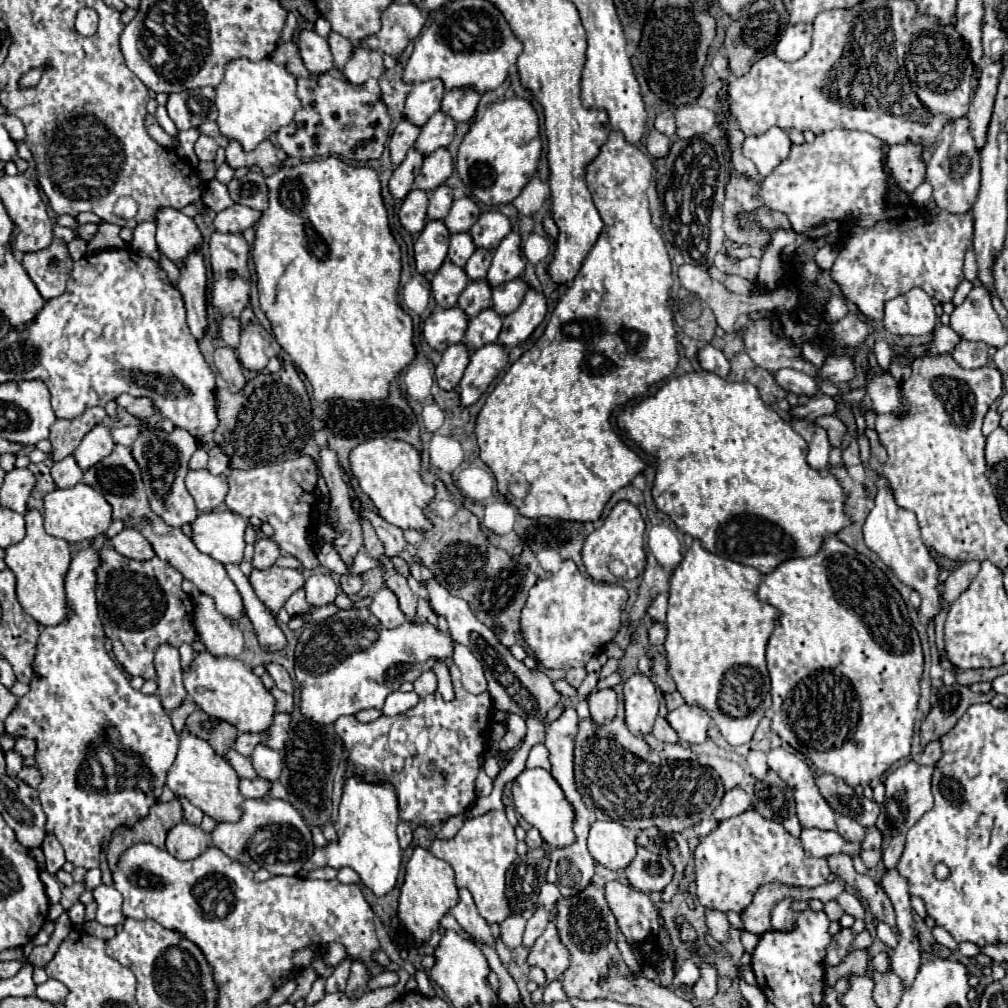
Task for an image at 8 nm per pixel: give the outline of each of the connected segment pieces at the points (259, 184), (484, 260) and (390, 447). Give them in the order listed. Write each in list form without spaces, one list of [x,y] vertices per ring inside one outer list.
[[[245,172],[239,174],[237,178],[233,178],[229,184],[229,194],[237,204],[255,208],[255,210],[267,210],[267,196],[269,196],[269,188],[265,184],[265,176],[263,174],[255,174],[255,172]]]
[[[477,248],[475,254],[467,260],[465,264],[465,272],[471,280],[479,280],[479,278],[485,278],[487,276],[487,270],[491,266],[491,250],[485,250],[485,248]]]
[[[375,438],[371,442],[363,442],[351,452],[351,470],[361,490],[373,500],[383,520],[399,526],[401,530],[425,532],[433,528],[425,508],[435,498],[435,486],[423,482],[421,456],[411,444],[391,438]]]

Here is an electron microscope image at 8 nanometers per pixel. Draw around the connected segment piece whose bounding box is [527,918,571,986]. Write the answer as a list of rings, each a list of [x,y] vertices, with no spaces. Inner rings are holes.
[[[555,918],[547,924],[545,932],[535,940],[527,954],[527,966],[539,966],[545,972],[545,986],[551,980],[561,980],[563,972],[569,968],[569,950],[559,940]]]

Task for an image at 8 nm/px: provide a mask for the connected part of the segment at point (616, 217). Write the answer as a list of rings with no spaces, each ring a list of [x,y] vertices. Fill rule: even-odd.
[[[609,132],[607,142],[599,148],[599,154],[595,156],[595,160],[591,160],[585,168],[585,180],[589,186],[589,192],[593,196],[595,208],[599,210],[601,218],[603,218],[603,232],[597,240],[597,244],[591,248],[589,256],[585,258],[579,274],[575,276],[575,280],[569,284],[567,292],[561,296],[557,308],[553,310],[547,328],[543,332],[543,336],[533,344],[533,348],[529,352],[525,352],[515,364],[511,364],[511,368],[503,374],[503,378],[499,380],[499,384],[495,386],[495,390],[489,394],[483,410],[477,416],[475,422],[475,434],[477,434],[477,442],[479,442],[479,450],[481,450],[481,460],[491,468],[491,472],[497,478],[497,490],[511,502],[517,506],[517,510],[527,516],[527,518],[541,518],[541,516],[549,516],[549,518],[557,518],[557,520],[577,520],[577,522],[595,522],[601,518],[605,504],[609,502],[609,498],[629,486],[633,482],[633,478],[637,474],[643,472],[643,468],[647,468],[647,464],[629,448],[625,446],[625,442],[621,440],[621,436],[615,430],[613,424],[613,412],[623,406],[625,402],[647,394],[647,390],[655,384],[661,382],[665,378],[669,378],[677,364],[679,364],[679,342],[677,342],[677,332],[675,332],[675,324],[673,324],[673,312],[669,308],[669,288],[673,284],[673,272],[671,272],[671,260],[667,254],[667,248],[663,244],[663,238],[659,234],[659,230],[653,226],[651,222],[651,212],[649,212],[649,202],[647,202],[647,188],[653,180],[653,164],[651,158],[647,154],[643,154],[637,146],[631,146],[625,142],[621,132]]]

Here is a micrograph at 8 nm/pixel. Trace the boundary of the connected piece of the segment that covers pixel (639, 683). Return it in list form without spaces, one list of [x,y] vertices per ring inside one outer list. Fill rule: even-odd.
[[[635,674],[623,684],[623,700],[625,700],[625,722],[633,734],[647,736],[653,730],[653,722],[659,712],[659,698],[653,682]]]

